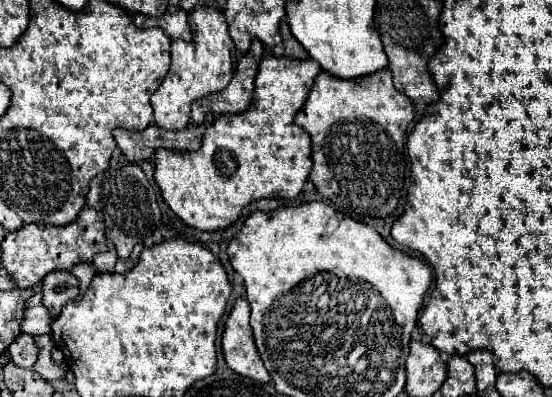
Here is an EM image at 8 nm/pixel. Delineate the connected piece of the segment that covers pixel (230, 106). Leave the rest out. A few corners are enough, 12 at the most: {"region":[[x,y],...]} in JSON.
{"region":[[253,40],[239,60],[231,84],[193,102],[191,122],[207,112],[245,112],[253,100],[263,44]]}

